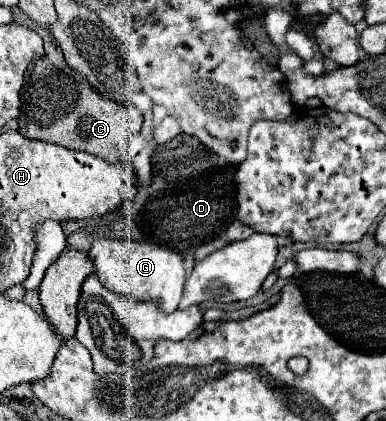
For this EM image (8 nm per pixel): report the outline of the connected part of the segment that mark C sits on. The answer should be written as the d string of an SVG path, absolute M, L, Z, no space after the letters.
M37 26L37 32L43 38L45 54L35 58L25 72L25 102L19 114L19 132L27 138L53 142L71 150L95 154L109 162L119 162L127 152L129 136L141 130L143 114L133 104L117 104L103 98L99 92L93 92L87 78L67 66L53 34L41 26Z

